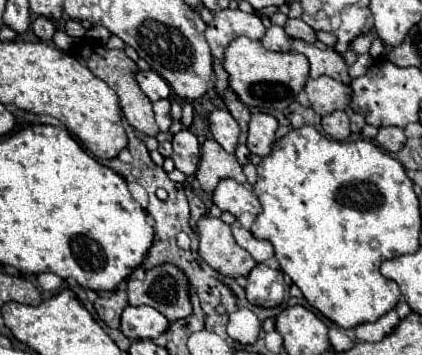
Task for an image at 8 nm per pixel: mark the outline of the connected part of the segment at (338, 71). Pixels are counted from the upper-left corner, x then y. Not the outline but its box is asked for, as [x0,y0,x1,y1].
[292,40,350,84]

